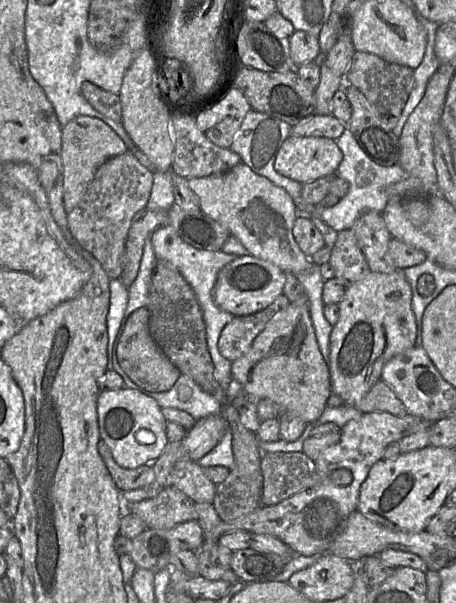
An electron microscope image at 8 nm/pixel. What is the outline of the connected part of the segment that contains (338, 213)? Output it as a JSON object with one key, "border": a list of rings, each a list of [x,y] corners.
{"border":[[[347,127],[336,140],[336,143],[343,154],[343,159],[335,176],[347,181],[349,183],[349,190],[333,207],[321,208],[319,205],[315,210],[315,214],[327,225],[339,232],[352,228],[357,218],[365,211],[371,210],[382,213],[388,202],[386,189],[392,184],[405,180],[407,174],[399,164],[382,166],[372,161],[361,149]]]}

